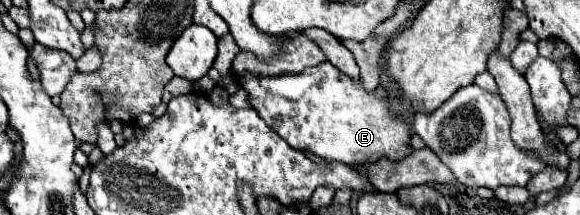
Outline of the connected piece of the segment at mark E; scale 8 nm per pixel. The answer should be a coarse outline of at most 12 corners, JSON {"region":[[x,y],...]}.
{"region":[[330,62],[238,84],[296,150],[348,166],[412,152],[388,92]]}

